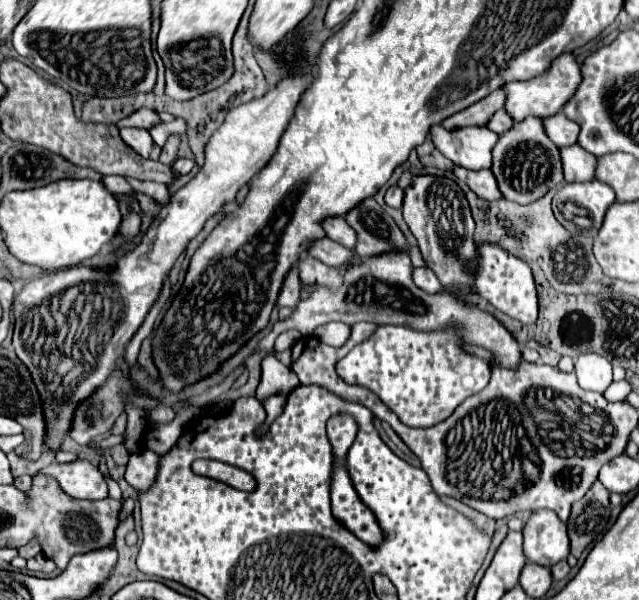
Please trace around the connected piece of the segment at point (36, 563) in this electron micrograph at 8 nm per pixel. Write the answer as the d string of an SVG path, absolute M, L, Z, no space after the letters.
M40 554L40 556L34 556L28 560L28 570L35 576L45 577L54 572L56 566L44 554Z

